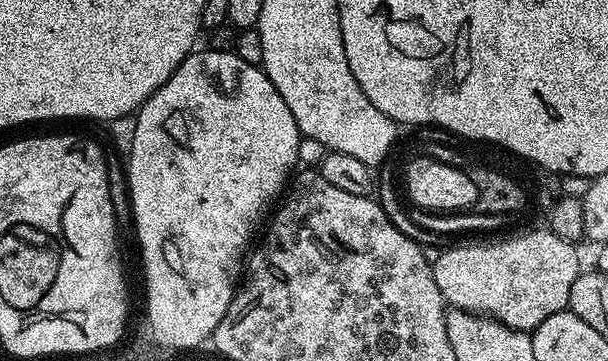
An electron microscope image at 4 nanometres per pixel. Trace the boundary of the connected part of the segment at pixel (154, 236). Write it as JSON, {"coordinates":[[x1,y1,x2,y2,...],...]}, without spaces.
{"coordinates":[[211,47,202,49,189,53,186,60,176,68,174,75,170,75,170,79,166,79,166,83,162,83,162,87,158,87,158,91,154,91,154,95,150,95,150,99,146,99,135,114,134,147,130,147,126,154,128,193,132,196,132,217,136,220,136,237,140,240,140,257,144,260,143,292,146,297,188,295,194,293,192,289,196,289,198,293,198,287,202,287,200,291,202,295,210,295,210,303,231,303,236,297,238,282,245,272,250,246,262,222,269,216,270,210,277,204,293,176,292,164,300,157,302,138,298,123,294,123,294,115,290,115,290,107,286,107,286,99,278,95,274,83,270,83,261,66,246,63,246,59,242,59,234,51,223,53]]}

